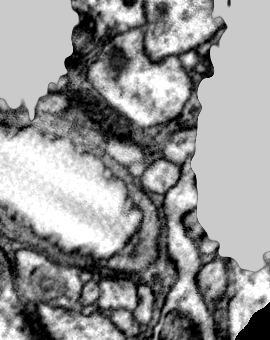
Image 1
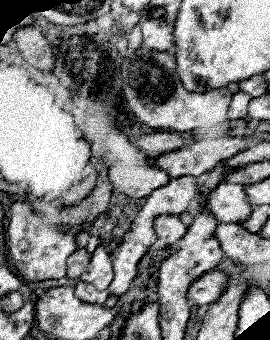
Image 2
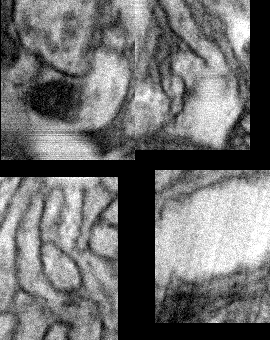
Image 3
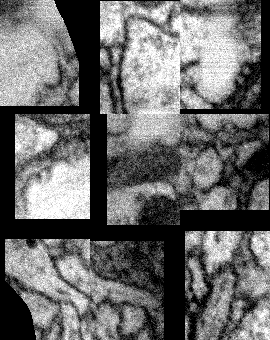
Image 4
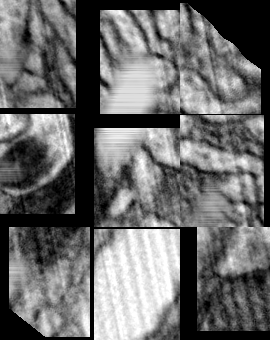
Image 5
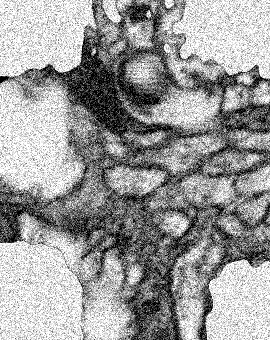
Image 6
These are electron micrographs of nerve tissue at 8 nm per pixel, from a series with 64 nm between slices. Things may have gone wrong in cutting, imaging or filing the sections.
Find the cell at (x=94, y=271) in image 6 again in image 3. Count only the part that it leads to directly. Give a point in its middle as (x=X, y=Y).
(x=174, y=87)

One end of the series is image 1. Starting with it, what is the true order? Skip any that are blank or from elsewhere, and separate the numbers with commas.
1, 4, 3, 5, 2, 6

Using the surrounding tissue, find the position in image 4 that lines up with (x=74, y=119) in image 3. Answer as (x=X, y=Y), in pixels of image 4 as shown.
(x=129, y=197)

